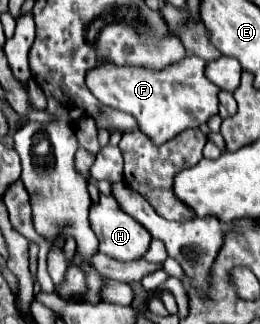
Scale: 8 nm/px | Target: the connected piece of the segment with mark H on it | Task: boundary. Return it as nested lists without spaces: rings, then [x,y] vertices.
[[[100,194],[98,202],[96,204],[90,204],[90,226],[98,238],[98,250],[114,260],[122,260],[122,262],[128,262],[128,260],[138,260],[142,258],[142,254],[148,250],[148,244],[150,244],[150,234],[144,226],[140,226],[140,222],[136,222],[132,216],[124,214],[116,202],[116,198],[112,196],[104,196]]]

